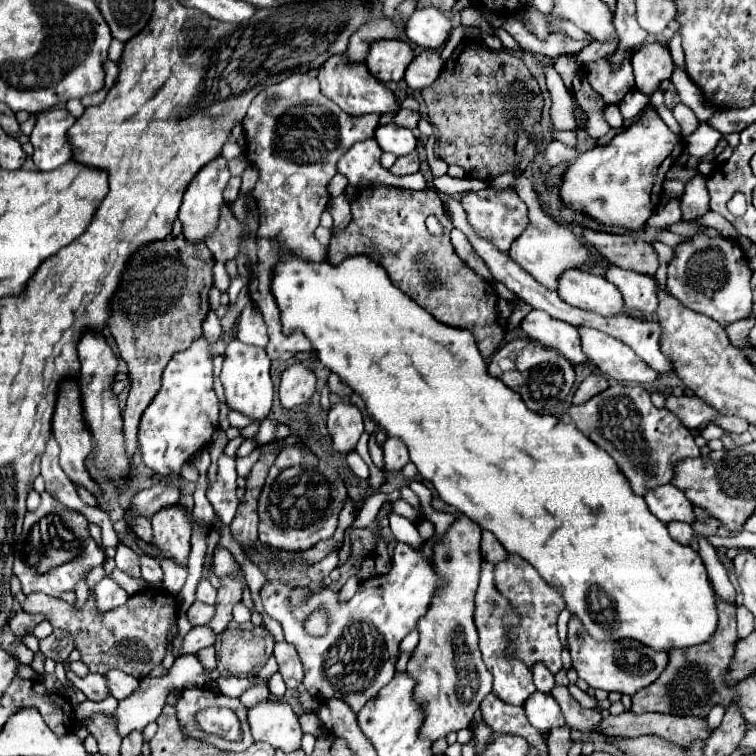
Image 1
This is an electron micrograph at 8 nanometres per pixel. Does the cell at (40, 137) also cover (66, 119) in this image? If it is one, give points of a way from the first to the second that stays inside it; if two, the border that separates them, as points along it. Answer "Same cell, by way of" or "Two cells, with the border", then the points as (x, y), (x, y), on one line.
Same cell, by way of (42, 132), (56, 128)

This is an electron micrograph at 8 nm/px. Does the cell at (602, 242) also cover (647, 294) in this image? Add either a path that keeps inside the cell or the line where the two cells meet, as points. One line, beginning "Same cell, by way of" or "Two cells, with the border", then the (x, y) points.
Two cells, with the border (607, 264), (617, 265), (619, 268), (625, 270), (630, 270), (633, 272), (638, 272), (639, 274), (646, 274), (647, 276), (654, 277)

